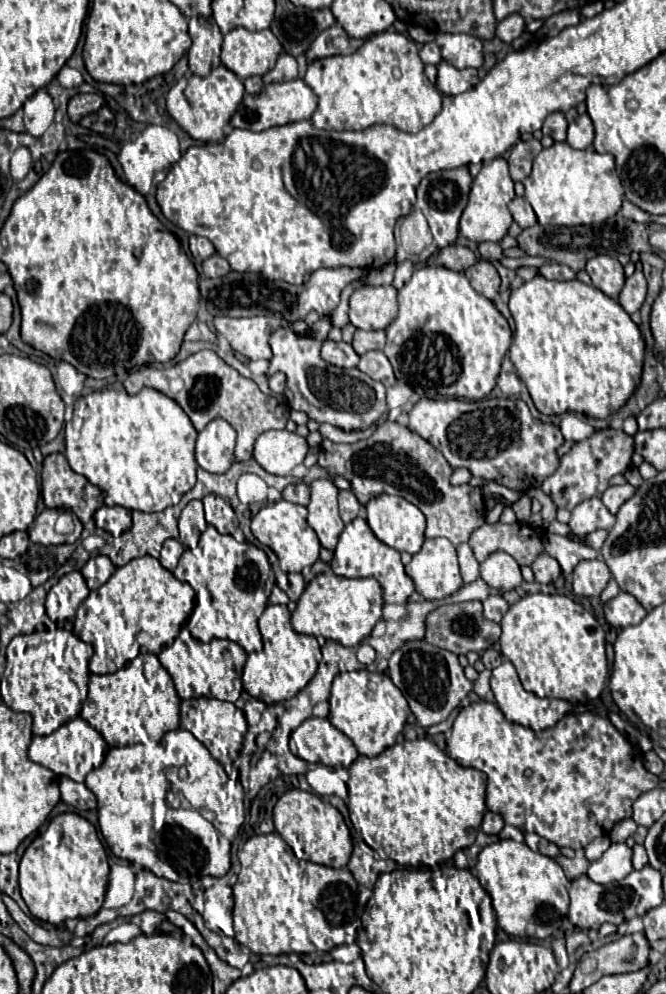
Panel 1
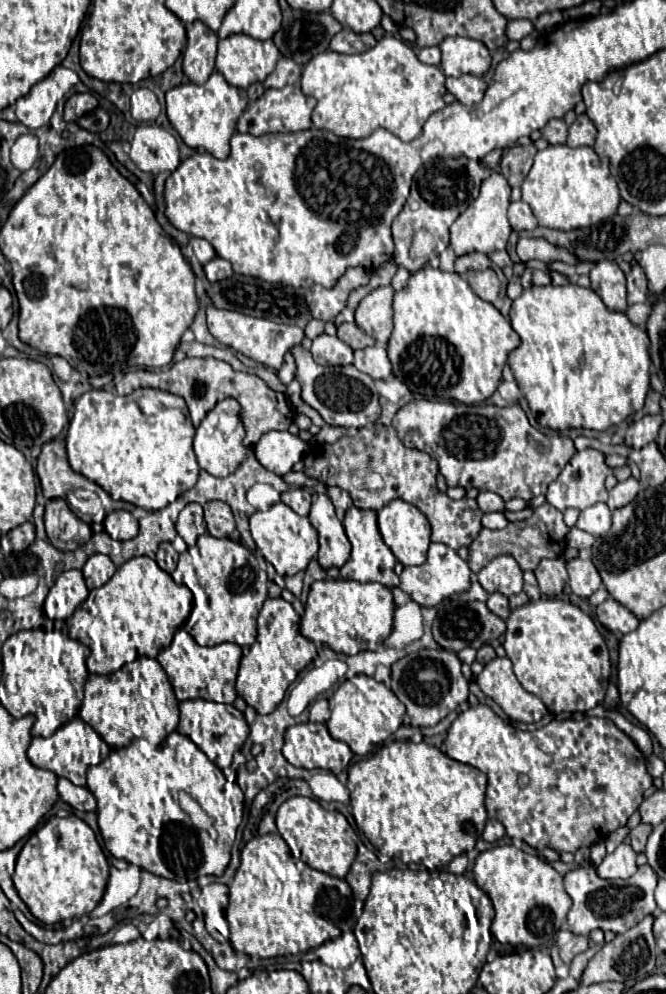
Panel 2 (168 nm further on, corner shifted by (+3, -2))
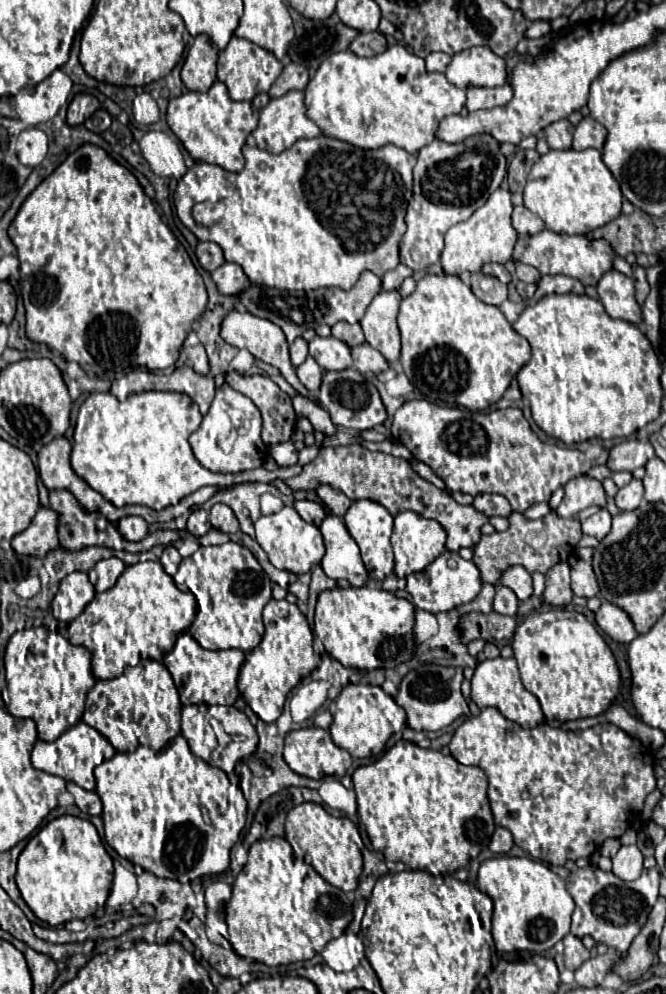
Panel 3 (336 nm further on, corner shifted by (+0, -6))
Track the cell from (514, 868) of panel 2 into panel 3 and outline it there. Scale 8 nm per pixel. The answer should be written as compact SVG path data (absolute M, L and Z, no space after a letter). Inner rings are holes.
M506 855L492 857L480 865L476 885L494 903L492 937L498 951L544 953L570 933L574 901L560 875L552 873L541 861Z

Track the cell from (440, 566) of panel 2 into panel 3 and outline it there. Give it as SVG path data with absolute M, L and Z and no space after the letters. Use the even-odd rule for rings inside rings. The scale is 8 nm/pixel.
M446 551L438 559L434 559L426 569L412 573L406 577L408 581L408 593L412 595L412 603L428 613L440 613L450 611L454 607L460 607L464 603L470 603L482 589L480 571L472 561L462 559L458 553Z

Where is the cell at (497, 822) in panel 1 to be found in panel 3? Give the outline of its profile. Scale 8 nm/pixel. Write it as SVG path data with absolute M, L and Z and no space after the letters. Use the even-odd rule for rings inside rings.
M498 827L496 831L494 831L494 835L492 835L492 841L490 841L490 851L492 853L508 853L510 849L512 849L512 845L514 845L514 839L512 839L512 833L508 831L508 829L502 829L502 827Z

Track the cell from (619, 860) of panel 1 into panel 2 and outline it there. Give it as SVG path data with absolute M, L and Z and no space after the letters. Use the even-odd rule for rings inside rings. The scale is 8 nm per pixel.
M621 843L613 853L605 855L601 865L597 867L597 875L601 879L629 879L637 871L635 851L629 843Z

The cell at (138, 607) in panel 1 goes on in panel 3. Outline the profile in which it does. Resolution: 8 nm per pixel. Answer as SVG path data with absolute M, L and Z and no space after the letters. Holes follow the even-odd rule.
M142 561L124 569L116 585L104 593L96 593L94 601L68 625L68 639L72 645L82 645L92 653L91 666L96 679L114 679L123 672L126 665L134 667L142 659L162 661L172 651L174 641L184 633L196 617L196 599L176 587L174 579L156 561Z

